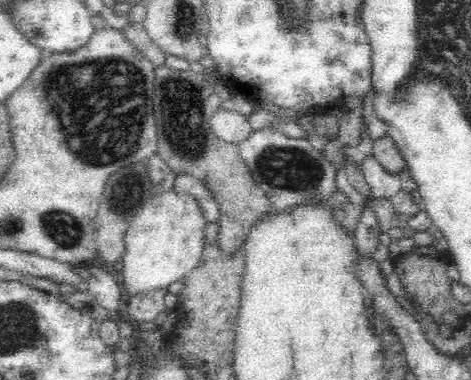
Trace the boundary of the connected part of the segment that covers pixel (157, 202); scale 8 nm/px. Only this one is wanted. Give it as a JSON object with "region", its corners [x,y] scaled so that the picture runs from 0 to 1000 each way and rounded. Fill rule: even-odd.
{"region":[[[363,495],[323,511],[282,568],[265,611],[270,653],[255,716],[263,782],[329,755],[359,758],[403,718],[431,676],[435,600],[444,587],[423,524],[410,508]]]}

